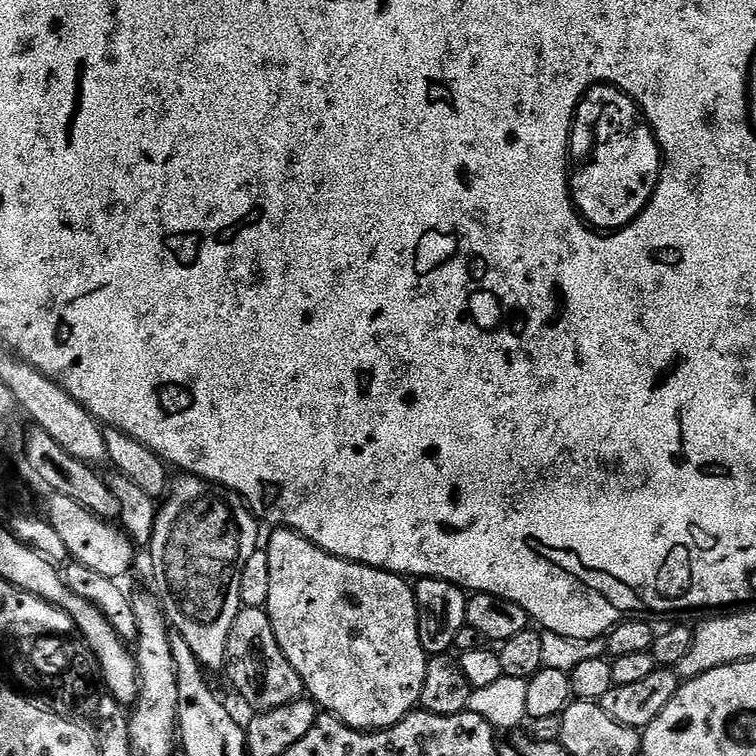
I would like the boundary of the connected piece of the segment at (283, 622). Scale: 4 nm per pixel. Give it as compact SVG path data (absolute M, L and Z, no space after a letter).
M283 526L268 540L270 598L266 611L282 654L298 670L304 691L325 713L360 732L379 732L406 718L420 703L429 655L418 638L418 610L413 585L405 577L339 560L305 536Z

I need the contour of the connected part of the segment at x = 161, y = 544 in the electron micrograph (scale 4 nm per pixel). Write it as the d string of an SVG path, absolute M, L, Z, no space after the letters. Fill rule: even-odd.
M180 474L171 481L163 497L154 522L154 538L150 545L152 572L156 575L156 588L160 605L168 617L168 623L194 650L194 658L209 673L225 667L226 642L230 638L230 626L242 607L240 603L240 575L242 566L250 554L258 551L260 528L252 511L235 492L221 490L197 476Z

